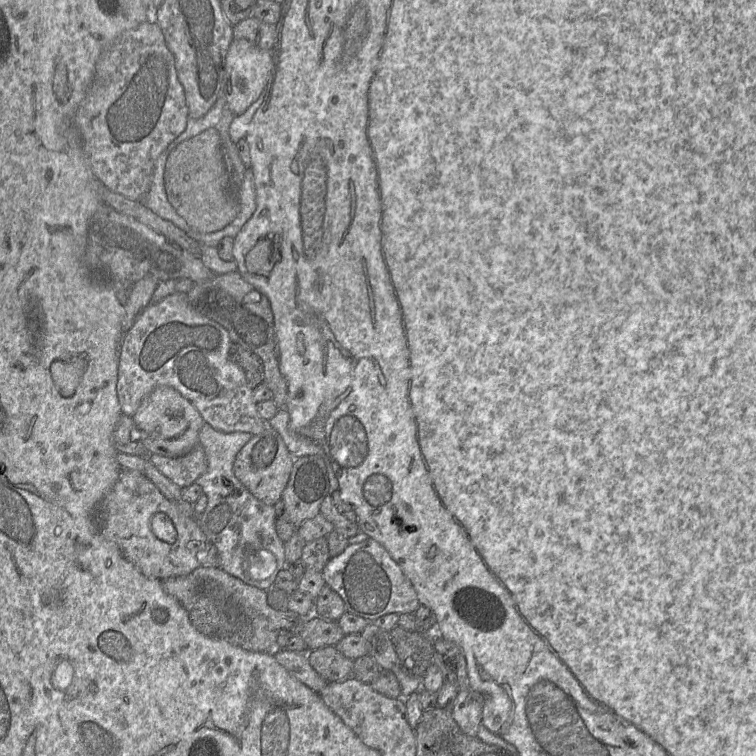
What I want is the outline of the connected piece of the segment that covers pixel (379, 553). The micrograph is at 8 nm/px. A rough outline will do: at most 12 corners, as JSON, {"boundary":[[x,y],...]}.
{"boundary":[[372,538],[321,571],[350,614],[413,613],[415,588]]}

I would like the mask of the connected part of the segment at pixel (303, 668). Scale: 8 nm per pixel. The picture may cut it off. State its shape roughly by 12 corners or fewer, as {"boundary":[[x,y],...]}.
{"boundary":[[281,650],[273,656],[290,675],[314,692],[328,682],[307,653]]}

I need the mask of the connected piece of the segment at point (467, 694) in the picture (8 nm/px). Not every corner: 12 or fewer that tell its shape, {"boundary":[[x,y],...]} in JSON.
{"boundary":[[460,687],[451,714],[466,735],[477,735],[484,697]]}

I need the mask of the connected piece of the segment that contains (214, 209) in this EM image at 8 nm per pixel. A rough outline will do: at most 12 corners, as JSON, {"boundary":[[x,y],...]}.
{"boundary":[[216,127],[179,143],[168,200],[199,233],[239,213]]}

